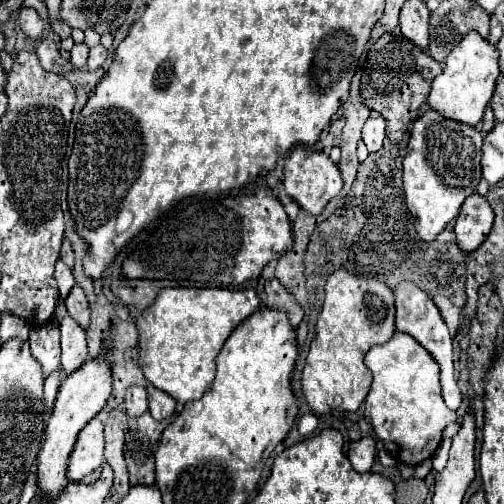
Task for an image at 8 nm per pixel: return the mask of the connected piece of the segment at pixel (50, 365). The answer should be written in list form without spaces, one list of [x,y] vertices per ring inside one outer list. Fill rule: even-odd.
[[[49,321],[47,325],[31,327],[29,331],[29,345],[31,353],[43,365],[43,373],[49,375],[51,371],[61,367],[61,347],[59,347],[59,325]]]

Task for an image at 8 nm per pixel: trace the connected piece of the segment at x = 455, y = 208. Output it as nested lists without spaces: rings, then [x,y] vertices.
[[[433,109],[413,123],[403,159],[403,191],[405,205],[415,219],[415,231],[423,241],[433,241],[475,191],[481,179],[481,141],[483,137],[475,127],[443,119]]]

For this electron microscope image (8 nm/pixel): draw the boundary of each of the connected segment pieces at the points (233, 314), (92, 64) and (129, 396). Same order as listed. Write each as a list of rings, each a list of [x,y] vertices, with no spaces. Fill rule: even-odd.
[[[167,287],[137,321],[139,367],[145,379],[173,399],[187,403],[199,399],[215,379],[215,357],[231,331],[261,305],[255,289],[193,289]]]
[[[95,45],[95,47],[91,47],[87,67],[89,67],[91,71],[93,71],[93,69],[97,69],[97,67],[101,67],[101,65],[103,65],[103,61],[107,59],[107,55],[109,55],[109,51],[107,51],[103,45]]]
[[[133,385],[127,389],[125,393],[125,411],[129,417],[139,417],[147,411],[147,393],[145,393],[145,387],[139,387],[139,385]]]

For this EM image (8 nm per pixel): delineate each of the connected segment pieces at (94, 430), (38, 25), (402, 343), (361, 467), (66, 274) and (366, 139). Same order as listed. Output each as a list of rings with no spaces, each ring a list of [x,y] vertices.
[[[91,419],[79,433],[77,443],[69,455],[67,477],[71,481],[81,481],[85,475],[101,467],[105,463],[103,449],[105,449],[103,425],[99,419]]]
[[[21,7],[19,9],[19,25],[25,31],[25,35],[33,37],[33,39],[43,37],[43,33],[47,29],[51,29],[51,25],[45,23],[45,21],[41,21],[39,13],[35,9],[31,9],[31,7]]]
[[[395,333],[387,343],[375,345],[365,355],[365,365],[373,373],[373,385],[365,399],[365,419],[387,451],[405,465],[417,465],[431,459],[443,439],[449,423],[457,421],[455,411],[447,409],[439,389],[439,365],[427,349],[411,335]]]
[[[363,437],[359,441],[349,443],[347,457],[349,457],[351,465],[355,467],[355,471],[359,471],[359,473],[371,471],[371,465],[375,461],[375,441],[371,437]]]
[[[61,259],[55,265],[55,279],[57,279],[57,285],[59,285],[61,299],[65,299],[67,293],[71,291],[71,287],[75,285],[75,279],[73,279],[73,271]]]
[[[373,115],[363,125],[363,143],[367,145],[369,153],[375,153],[383,147],[385,139],[385,119],[381,115]]]

